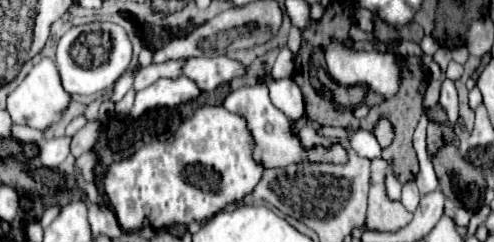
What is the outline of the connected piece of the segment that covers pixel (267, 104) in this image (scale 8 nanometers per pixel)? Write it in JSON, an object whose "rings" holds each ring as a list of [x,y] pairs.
{"rings":[[[251,85],[251,87],[239,87],[239,89],[235,89],[235,91],[231,91],[227,95],[227,99],[223,101],[223,107],[227,111],[231,111],[231,113],[243,115],[249,121],[249,129],[251,129],[251,133],[253,133],[253,137],[257,141],[257,149],[259,149],[259,151],[255,151],[255,159],[263,161],[267,169],[269,167],[285,167],[285,165],[291,165],[291,163],[301,161],[301,159],[329,161],[329,163],[343,163],[347,159],[345,151],[339,145],[331,147],[331,151],[327,151],[327,149],[303,151],[299,147],[299,139],[293,137],[289,119],[271,103],[267,85]]]}

